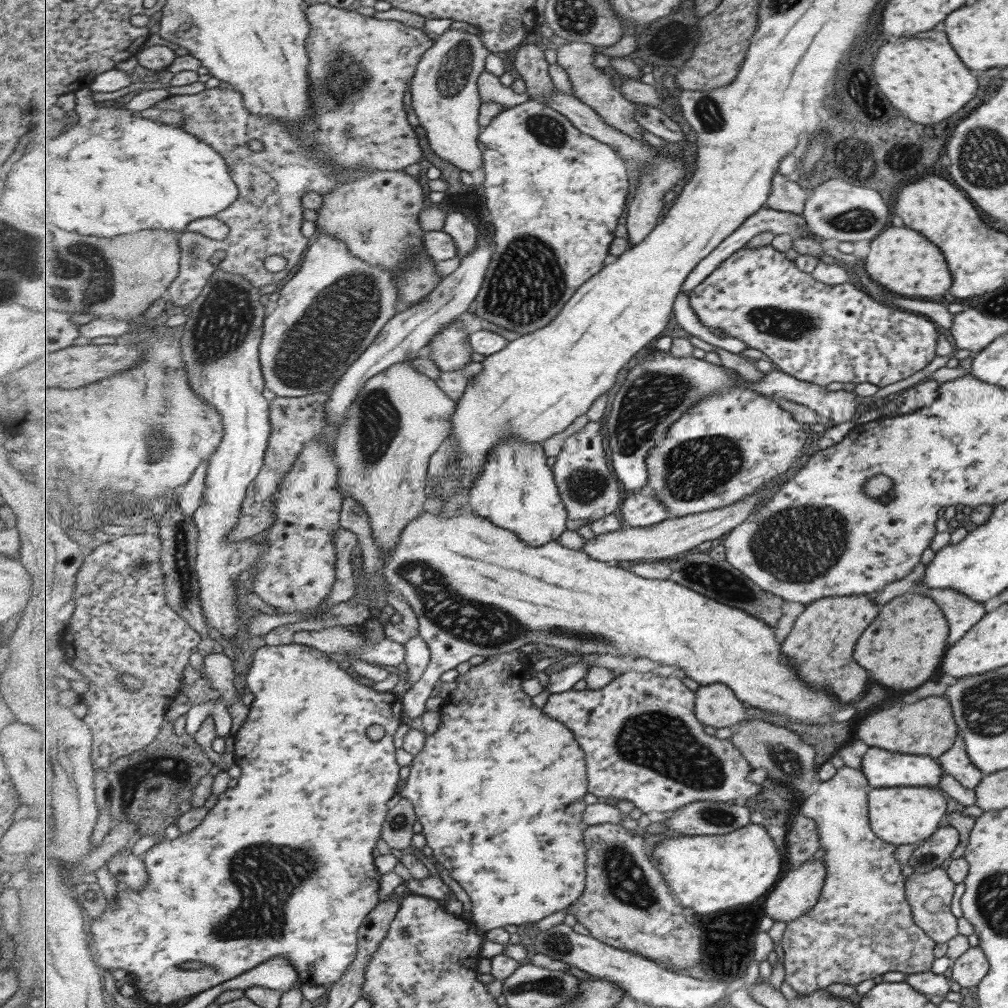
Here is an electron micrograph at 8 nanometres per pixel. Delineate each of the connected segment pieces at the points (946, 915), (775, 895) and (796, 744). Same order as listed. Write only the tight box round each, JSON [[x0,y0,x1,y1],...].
[[904,866,958,943],[766,860,826,924],[731,716,821,807]]

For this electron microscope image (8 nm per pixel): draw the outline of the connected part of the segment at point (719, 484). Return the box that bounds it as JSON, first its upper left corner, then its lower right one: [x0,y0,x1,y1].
[649,387,804,517]

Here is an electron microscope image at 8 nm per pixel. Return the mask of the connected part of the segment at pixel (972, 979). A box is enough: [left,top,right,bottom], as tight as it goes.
[951,947,988,988]

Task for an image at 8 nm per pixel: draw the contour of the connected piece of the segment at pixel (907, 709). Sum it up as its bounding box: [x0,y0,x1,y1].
[852,696,958,760]

